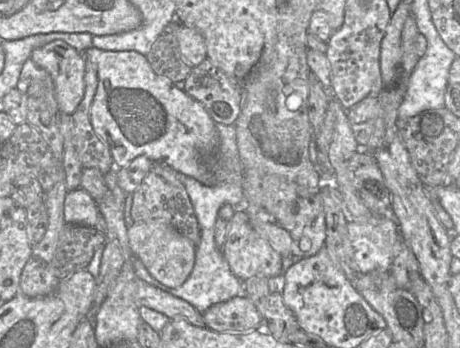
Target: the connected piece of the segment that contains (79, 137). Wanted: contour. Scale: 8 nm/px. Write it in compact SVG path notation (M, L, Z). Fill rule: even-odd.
M90 62L86 64L85 94L74 114L69 115L69 130L72 143L80 162L85 169L96 169L102 174L116 171L114 161L107 144L95 133L90 119L90 108L93 101L98 78L96 66Z

